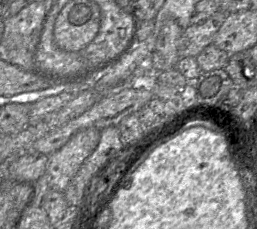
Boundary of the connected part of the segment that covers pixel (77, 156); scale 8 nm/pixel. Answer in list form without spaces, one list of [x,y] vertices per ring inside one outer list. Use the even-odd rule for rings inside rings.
[[[83,129],[48,157],[46,173],[50,189],[64,192],[81,165],[98,146],[100,137],[101,130]]]

